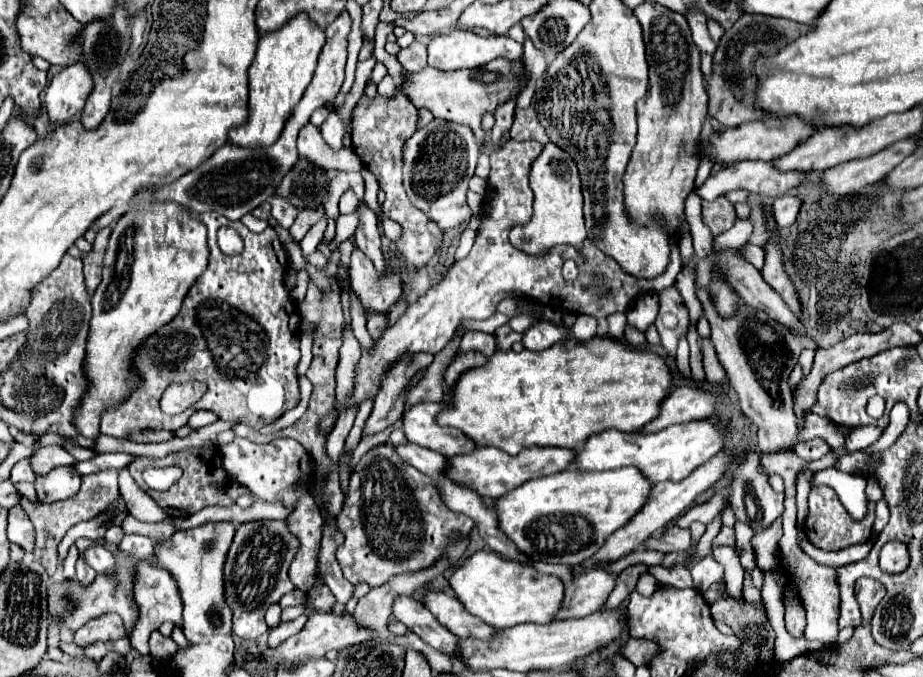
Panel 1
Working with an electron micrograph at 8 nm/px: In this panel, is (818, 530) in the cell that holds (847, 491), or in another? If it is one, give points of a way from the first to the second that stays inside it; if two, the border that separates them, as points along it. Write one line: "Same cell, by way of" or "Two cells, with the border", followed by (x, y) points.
Two cells, with the border (812, 486), (829, 485), (830, 488), (833, 488), (840, 502), (842, 502), (848, 514), (855, 521), (862, 521), (866, 518), (869, 506)

